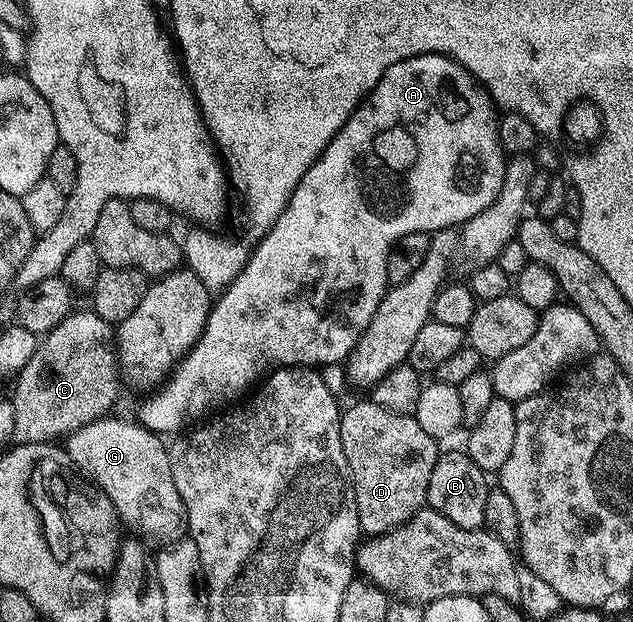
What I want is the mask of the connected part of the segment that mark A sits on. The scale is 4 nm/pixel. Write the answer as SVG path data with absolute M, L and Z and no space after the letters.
M435 52L420 54L412 58L404 58L404 62L396 62L396 66L388 66L384 78L376 82L374 89L358 105L358 109L348 118L345 126L332 138L332 142L328 142L328 146L320 154L320 158L316 158L308 174L300 178L300 186L292 190L292 198L288 198L288 206L284 206L280 218L276 218L276 222L262 239L253 245L252 251L247 255L244 270L240 270L235 280L219 295L222 297L219 300L217 297L213 301L210 317L200 338L190 347L190 351L174 365L172 374L165 377L166 385L155 396L148 397L139 406L138 416L136 415L137 423L144 425L149 432L178 434L187 426L201 421L207 414L217 413L241 401L242 392L249 393L259 381L280 368L338 364L341 360L343 363L358 344L358 339L364 334L368 322L372 322L376 314L376 306L380 306L380 302L386 296L388 291L386 267L388 266L388 250L391 246L400 238L404 238L404 234L413 232L433 234L441 228L461 226L479 210L492 206L495 195L502 191L508 156L502 151L502 143L498 137L498 118L496 105L486 93L485 88L478 83L471 72L464 70L464 66L460 66L449 56L441 56Z

